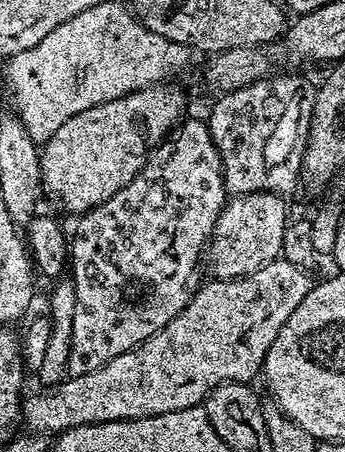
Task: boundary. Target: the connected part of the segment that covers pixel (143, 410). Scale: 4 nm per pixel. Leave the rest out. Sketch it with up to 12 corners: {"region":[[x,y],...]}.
{"region":[[209,279],[155,335],[24,398],[32,433],[198,408],[252,382],[313,290]]}

